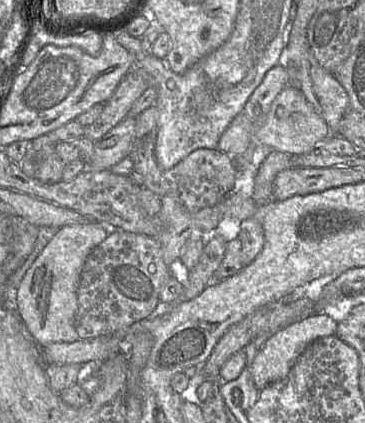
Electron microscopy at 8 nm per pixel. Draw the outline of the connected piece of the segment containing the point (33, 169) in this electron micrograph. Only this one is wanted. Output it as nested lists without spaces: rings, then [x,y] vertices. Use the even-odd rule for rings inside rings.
[[[48,134],[33,139],[26,154],[18,162],[22,172],[45,183],[61,181],[66,164],[56,153],[56,143]]]

